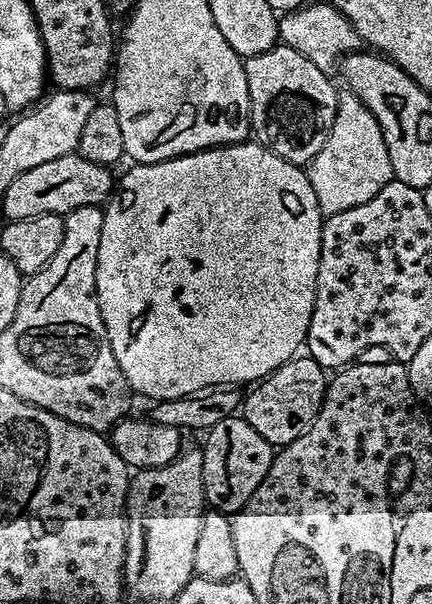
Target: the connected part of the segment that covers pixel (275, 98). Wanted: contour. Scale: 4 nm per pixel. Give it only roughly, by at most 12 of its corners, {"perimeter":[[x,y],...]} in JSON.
{"perimeter":[[284,44],[244,59],[252,137],[304,167],[335,124],[330,75]]}

